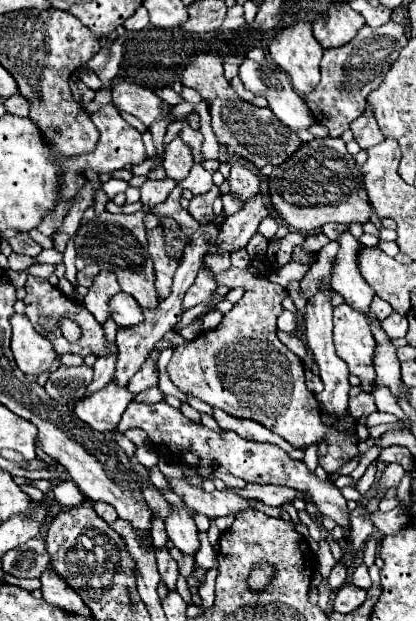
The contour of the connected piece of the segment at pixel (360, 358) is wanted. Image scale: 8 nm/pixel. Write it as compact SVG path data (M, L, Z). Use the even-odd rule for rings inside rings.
M341 304L333 312L333 340L337 356L343 358L349 366L349 372L361 380L361 388L371 392L375 386L375 338L371 332L371 322L363 312Z

